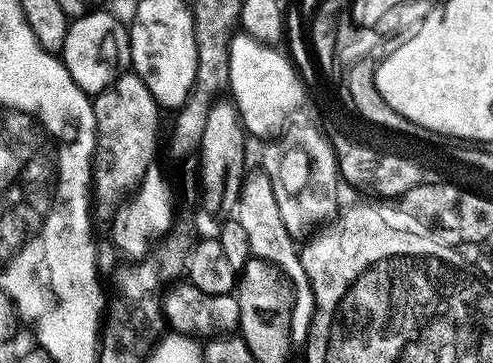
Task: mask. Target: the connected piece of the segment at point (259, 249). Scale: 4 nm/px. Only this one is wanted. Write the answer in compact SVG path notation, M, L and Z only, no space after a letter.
M262 169L256 171L249 170L244 176L244 183L240 186L240 202L236 204L234 218L246 229L246 237L250 241L252 255L257 259L266 259L272 261L275 265L283 268L288 282L292 285L294 292L294 302L292 305L292 340L295 344L304 345L308 341L309 320L312 318L316 298L312 292L312 281L308 277L308 269L301 252L298 250L297 240L290 234L288 227L282 219L278 197L274 197L274 185L270 183L270 177Z

